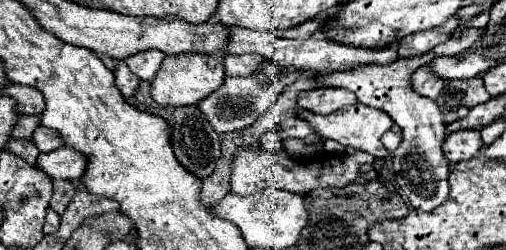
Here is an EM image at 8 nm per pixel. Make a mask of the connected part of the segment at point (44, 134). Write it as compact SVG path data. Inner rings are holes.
M39 126L35 130L33 142L37 144L37 148L41 148L41 152L51 152L51 150L57 150L57 148L65 146L59 132L55 132L53 128L45 128L45 126Z

